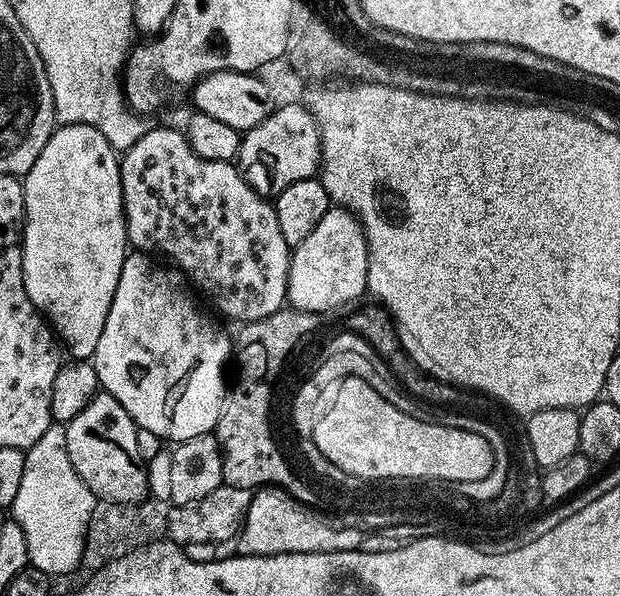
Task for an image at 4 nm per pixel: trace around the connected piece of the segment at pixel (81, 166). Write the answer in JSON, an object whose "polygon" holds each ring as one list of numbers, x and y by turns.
{"polygon":[[89,123,58,126,47,145,43,145,43,153,35,157,35,165,31,165,23,177,23,186,25,230,21,252,23,285,27,289,27,297,45,316,60,346,72,358,92,360,95,345,99,345,99,337,103,337,103,325,107,325,107,313,111,309,111,301,119,285,119,273,127,254,118,152,114,151,106,137,99,134,99,129,91,129]]}

